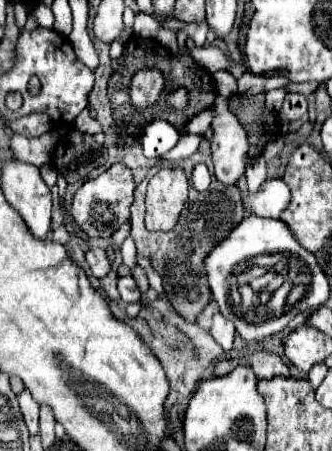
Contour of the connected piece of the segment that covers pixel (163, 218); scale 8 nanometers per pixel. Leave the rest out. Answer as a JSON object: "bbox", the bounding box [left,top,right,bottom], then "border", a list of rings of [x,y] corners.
{"bbox":[146,167,188,231],"border":[[[178,167],[163,168],[149,182],[146,202],[146,228],[170,231],[188,199],[188,177]]]}

